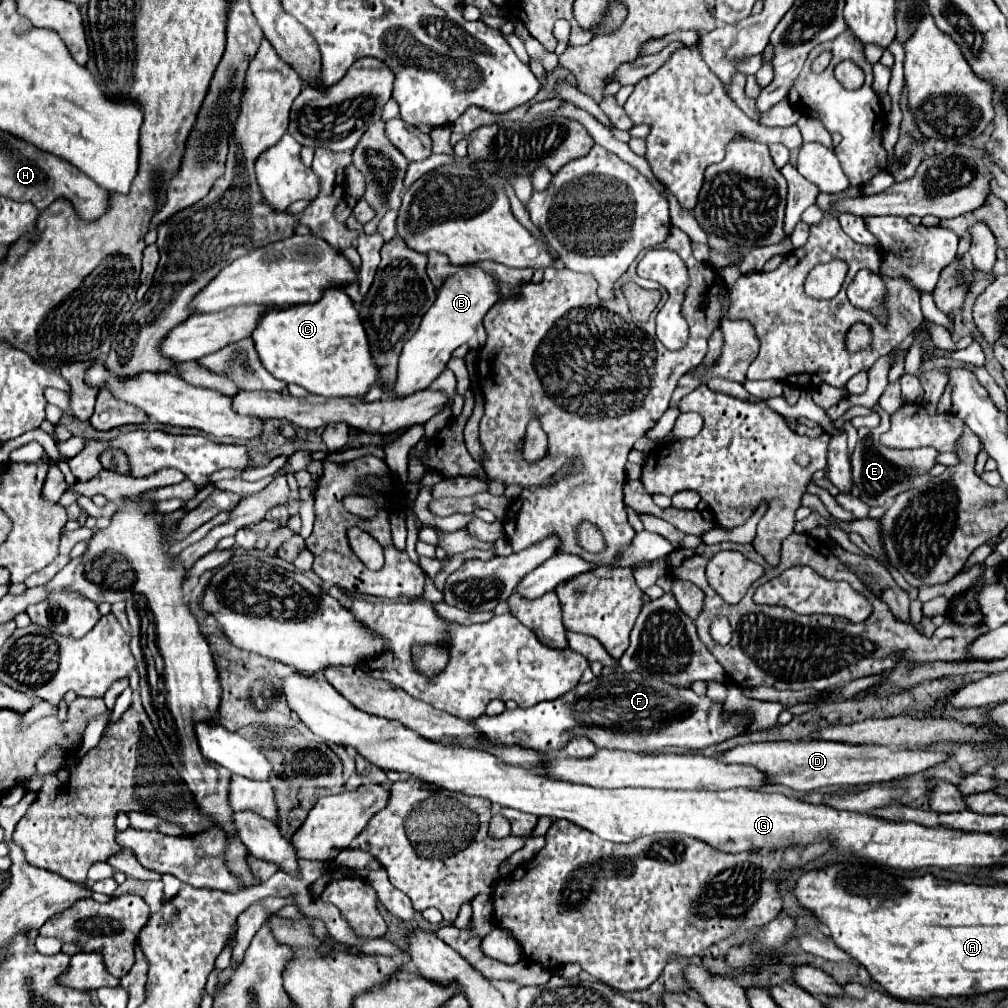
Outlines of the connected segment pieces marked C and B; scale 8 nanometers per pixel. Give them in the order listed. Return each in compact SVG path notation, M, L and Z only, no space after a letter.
M337 287L327 289L321 301L313 305L293 305L265 313L253 331L253 343L273 377L301 385L315 395L363 397L379 379L359 313L347 293Z
M465 267L445 281L437 291L435 303L423 315L417 333L405 343L399 357L399 373L393 385L393 395L409 397L417 391L427 389L447 367L451 353L467 343L471 349L479 349L487 341L483 327L483 317L497 303L497 283L495 279L479 267Z

